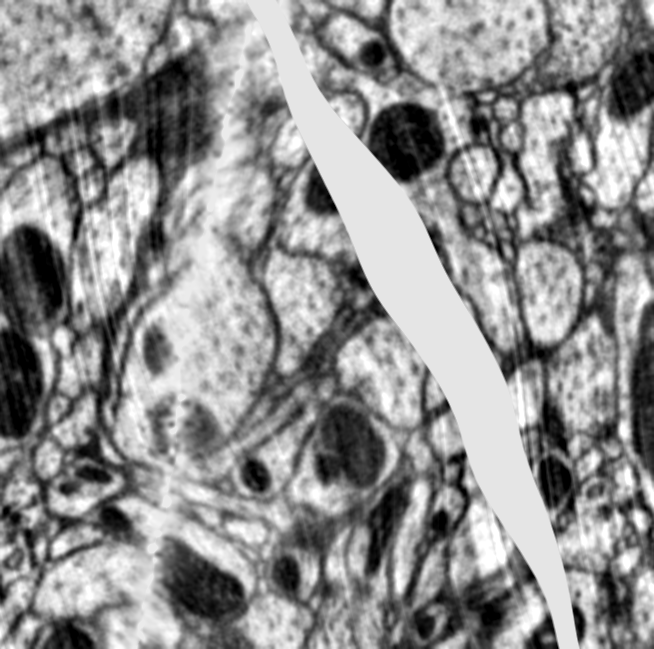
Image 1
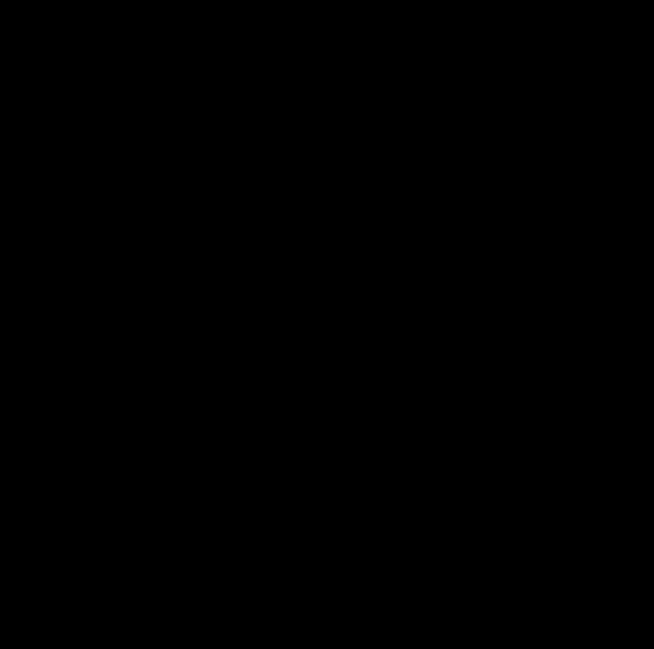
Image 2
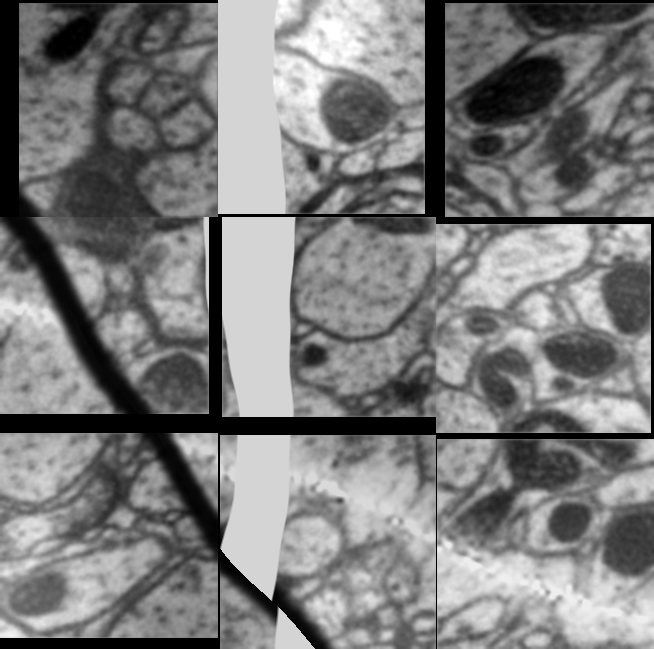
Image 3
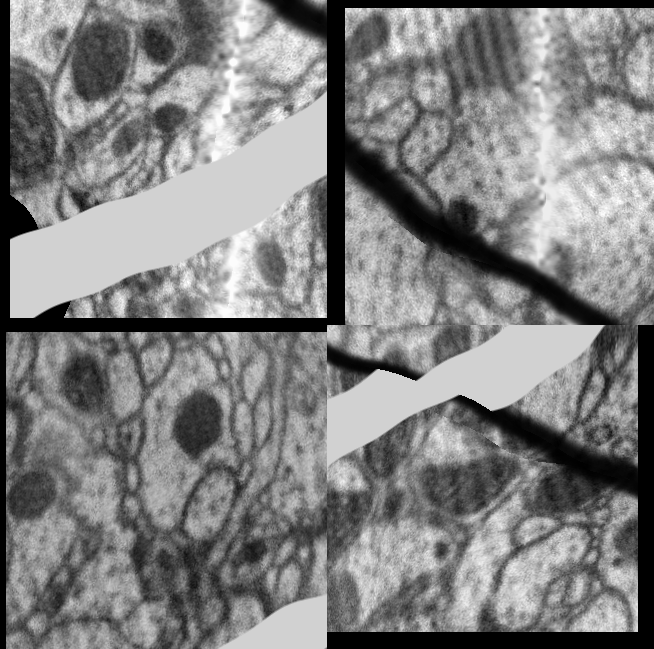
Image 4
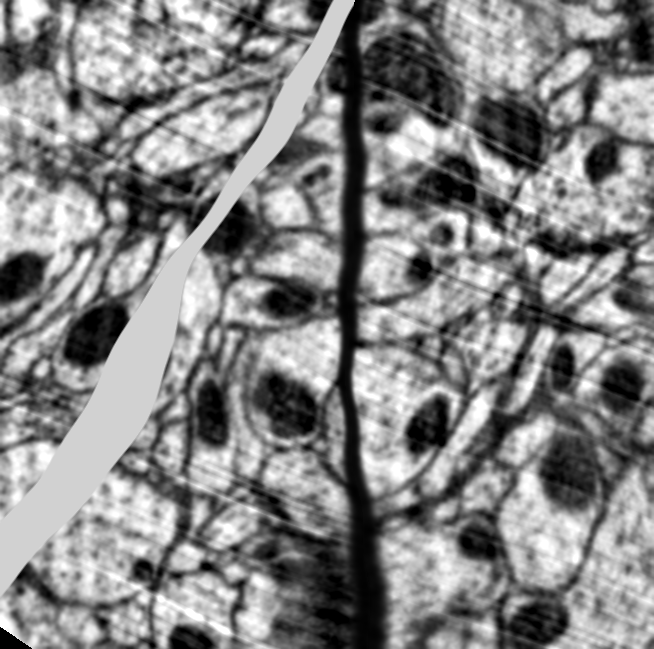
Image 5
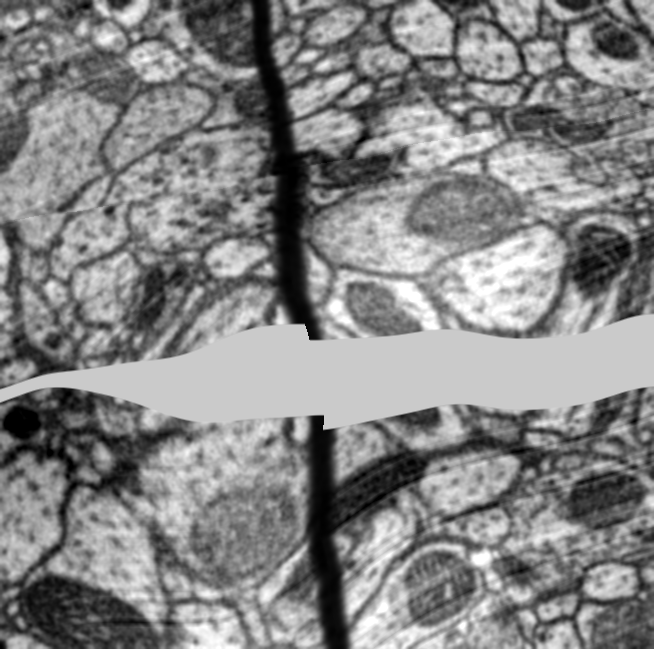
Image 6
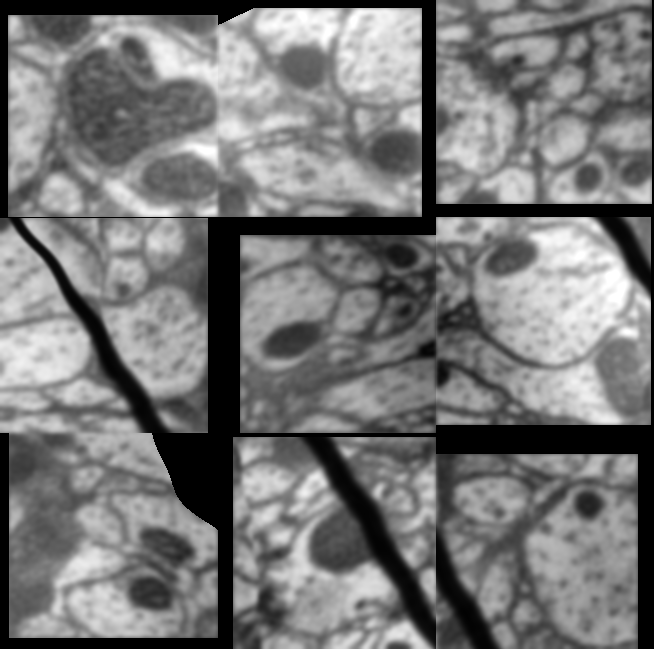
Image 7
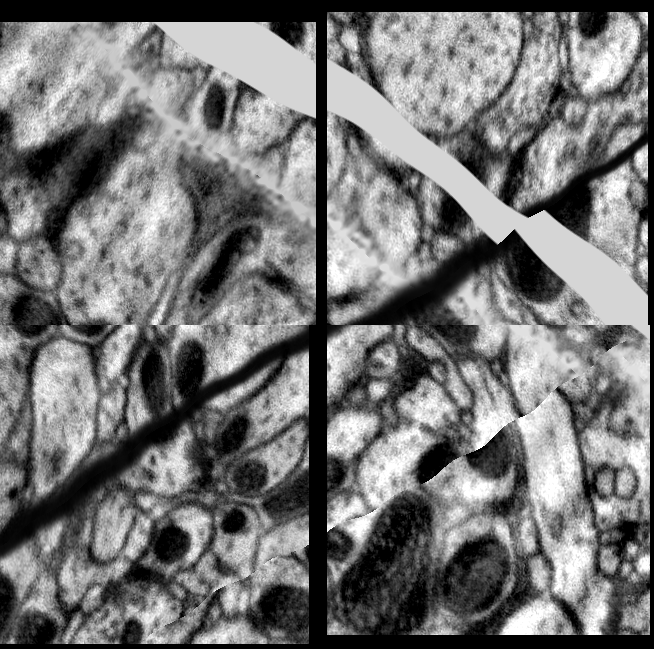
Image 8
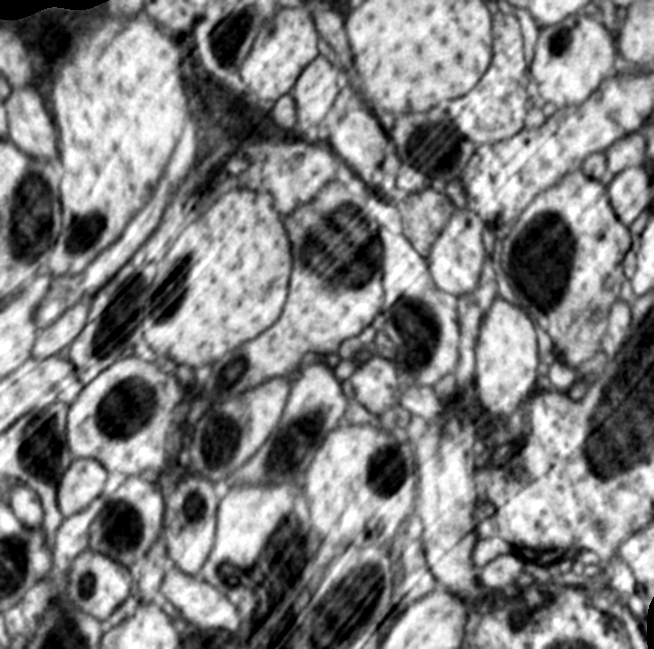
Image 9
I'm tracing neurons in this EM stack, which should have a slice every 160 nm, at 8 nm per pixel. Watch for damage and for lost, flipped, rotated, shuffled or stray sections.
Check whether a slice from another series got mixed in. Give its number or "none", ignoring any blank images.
6

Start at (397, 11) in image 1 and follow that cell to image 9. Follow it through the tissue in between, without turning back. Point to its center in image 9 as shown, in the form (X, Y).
(424, 39)

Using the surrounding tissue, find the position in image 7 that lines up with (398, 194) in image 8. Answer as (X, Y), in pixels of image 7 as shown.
(519, 575)

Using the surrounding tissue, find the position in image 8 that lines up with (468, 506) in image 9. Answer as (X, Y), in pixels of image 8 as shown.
(573, 481)

